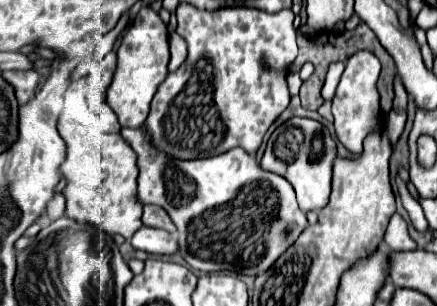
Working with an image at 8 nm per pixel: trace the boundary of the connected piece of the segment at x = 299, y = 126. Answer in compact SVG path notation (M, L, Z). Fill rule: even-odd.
M292 117L272 133L260 165L268 171L286 177L296 189L300 209L308 213L308 211L320 211L324 209L324 205L328 205L332 191L332 165L336 157L338 157L336 141L322 123L304 117Z

